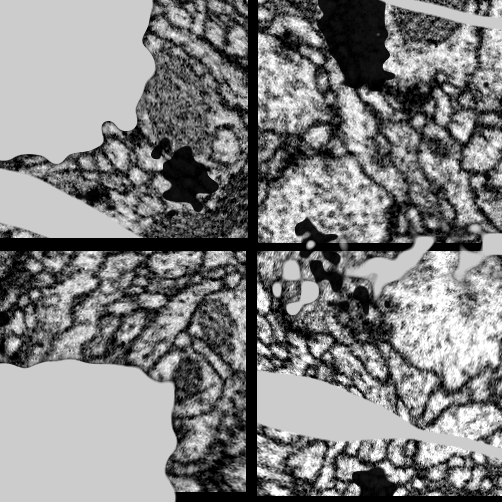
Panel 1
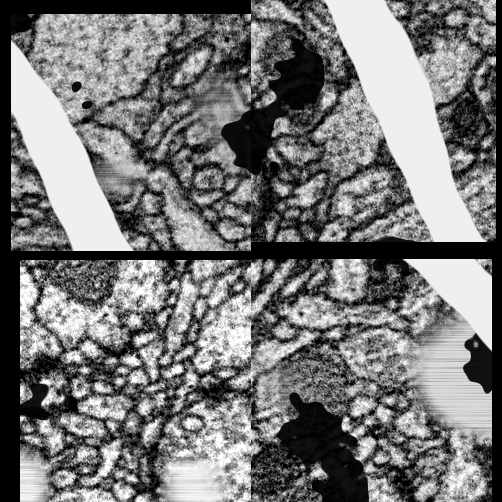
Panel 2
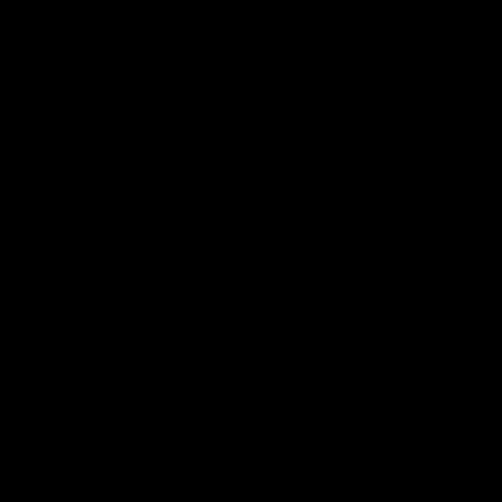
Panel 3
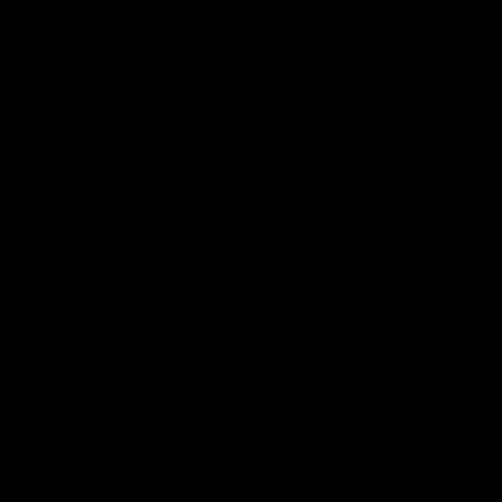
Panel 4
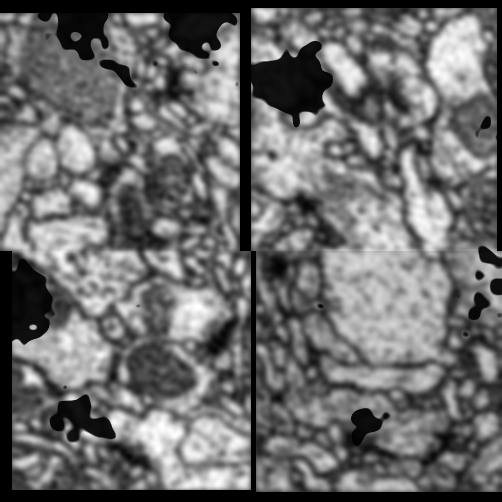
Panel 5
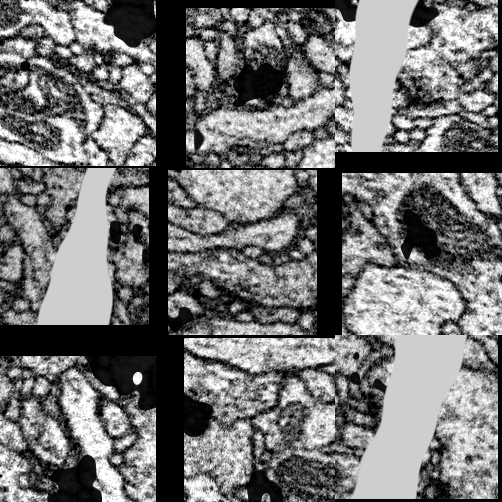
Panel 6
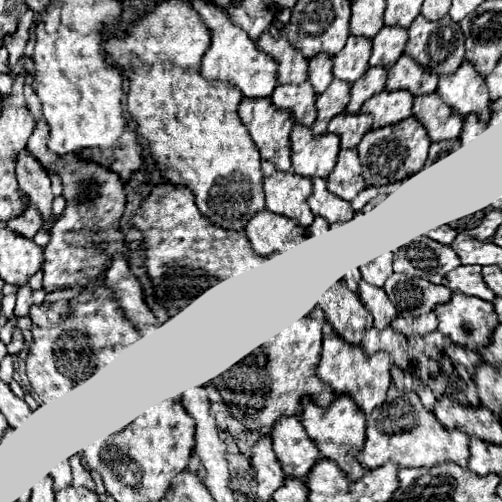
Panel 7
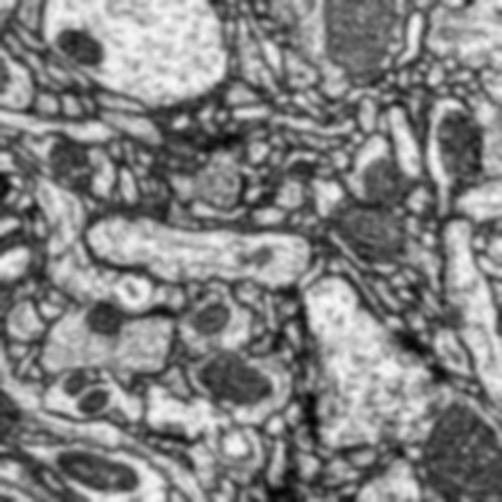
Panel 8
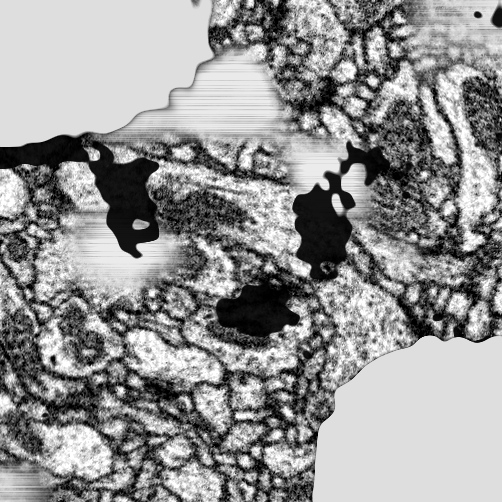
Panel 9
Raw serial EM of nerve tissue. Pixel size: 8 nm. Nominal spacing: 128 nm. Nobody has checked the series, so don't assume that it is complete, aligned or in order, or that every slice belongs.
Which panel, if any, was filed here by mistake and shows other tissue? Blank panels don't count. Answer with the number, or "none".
7

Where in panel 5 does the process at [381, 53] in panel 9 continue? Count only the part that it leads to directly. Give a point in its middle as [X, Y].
[86, 192]

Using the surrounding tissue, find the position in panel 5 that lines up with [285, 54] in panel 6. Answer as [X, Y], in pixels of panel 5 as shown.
[187, 164]

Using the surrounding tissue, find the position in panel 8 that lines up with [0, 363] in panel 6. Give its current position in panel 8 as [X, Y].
[378, 245]

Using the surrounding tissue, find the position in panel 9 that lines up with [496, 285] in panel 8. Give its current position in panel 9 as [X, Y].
[501, 251]

